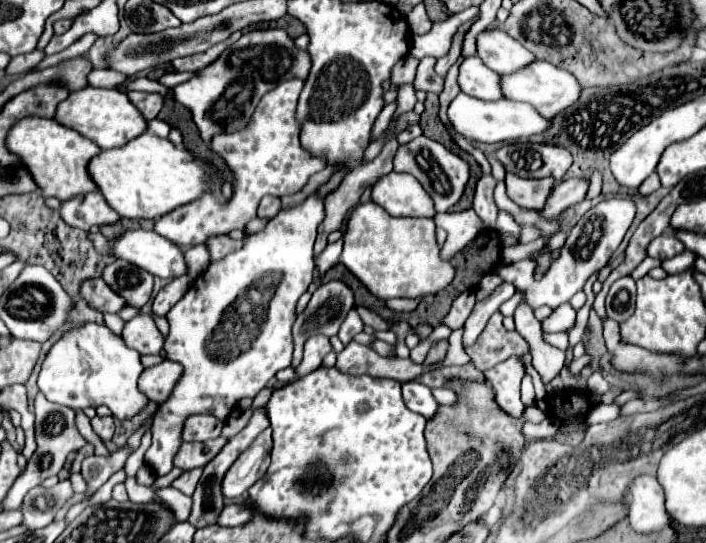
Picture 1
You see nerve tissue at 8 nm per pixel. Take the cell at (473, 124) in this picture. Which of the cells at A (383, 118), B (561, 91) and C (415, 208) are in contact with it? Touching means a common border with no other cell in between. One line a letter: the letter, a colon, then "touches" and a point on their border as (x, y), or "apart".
A: apart
B: touches (527, 104)
C: apart

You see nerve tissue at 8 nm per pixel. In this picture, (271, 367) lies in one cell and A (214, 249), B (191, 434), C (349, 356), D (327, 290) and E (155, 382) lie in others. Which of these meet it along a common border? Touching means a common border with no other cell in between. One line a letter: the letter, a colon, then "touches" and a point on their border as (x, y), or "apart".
A: touches (230, 253)
B: touches (197, 413)
C: apart
D: touches (293, 341)
E: touches (176, 382)

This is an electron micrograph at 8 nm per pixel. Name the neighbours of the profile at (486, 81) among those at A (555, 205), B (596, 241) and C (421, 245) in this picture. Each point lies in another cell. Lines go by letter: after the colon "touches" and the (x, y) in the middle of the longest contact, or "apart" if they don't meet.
A: apart
B: apart
C: apart

